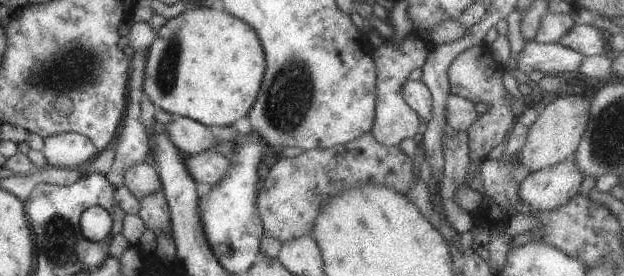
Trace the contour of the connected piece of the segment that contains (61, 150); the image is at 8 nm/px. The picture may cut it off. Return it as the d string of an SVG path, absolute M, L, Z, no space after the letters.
M59 133L44 139L43 152L47 164L56 168L84 166L98 155L89 138L79 133Z

